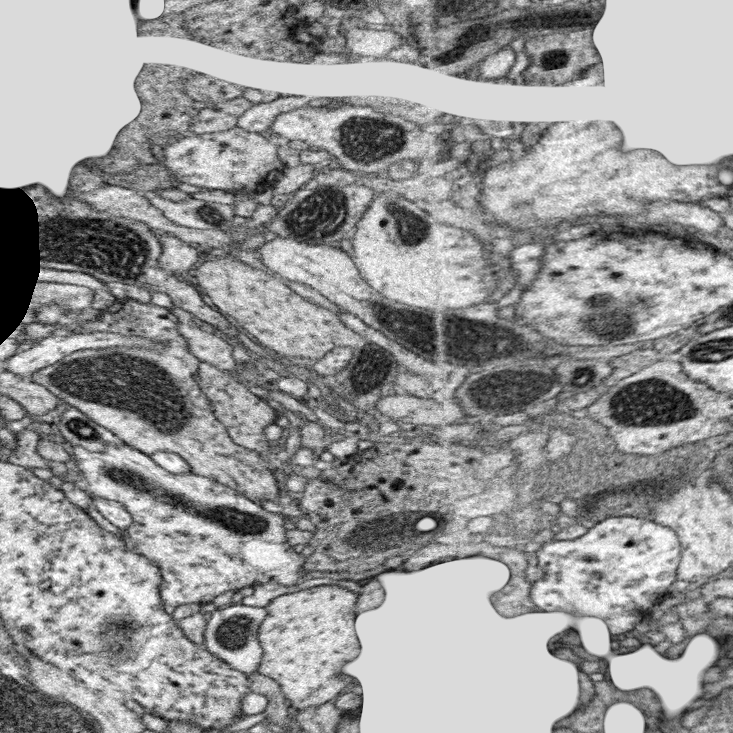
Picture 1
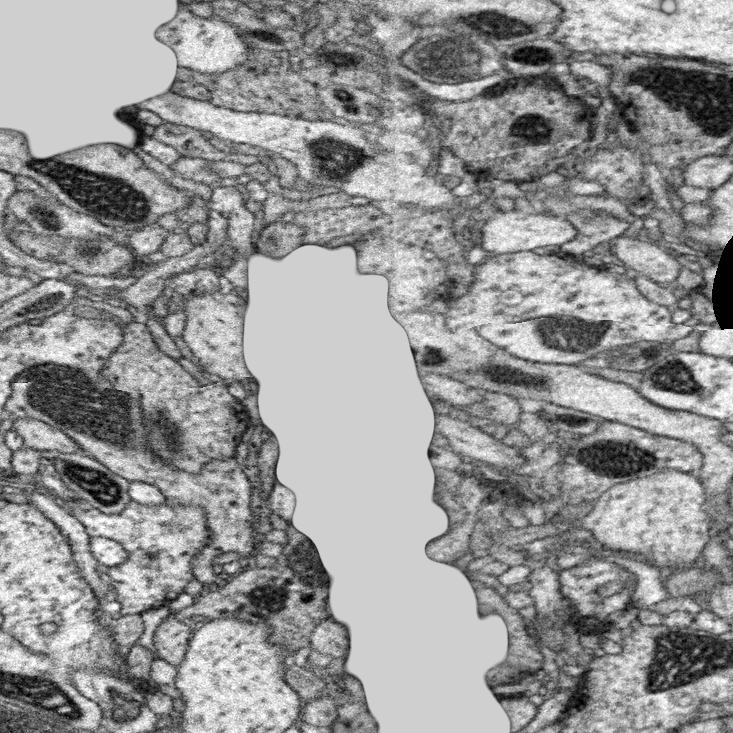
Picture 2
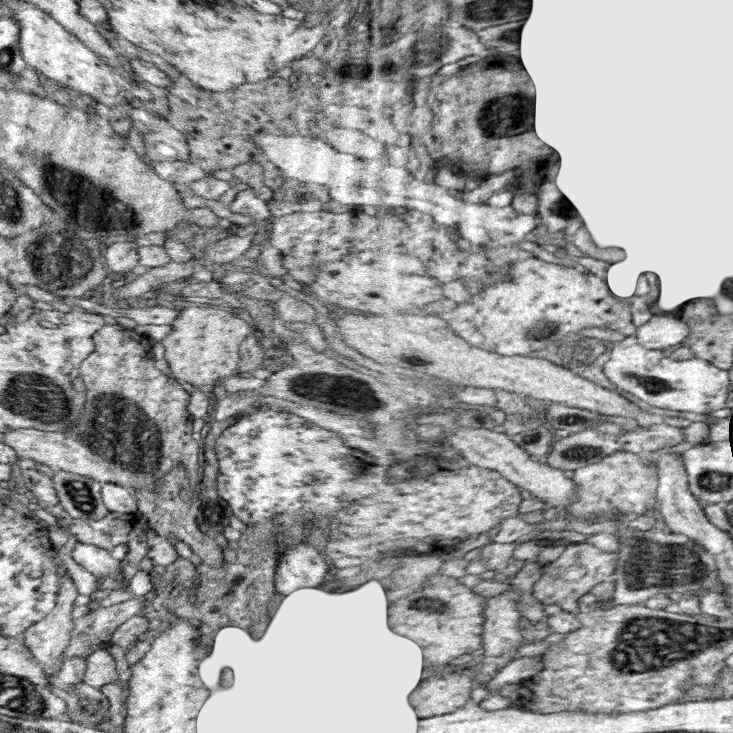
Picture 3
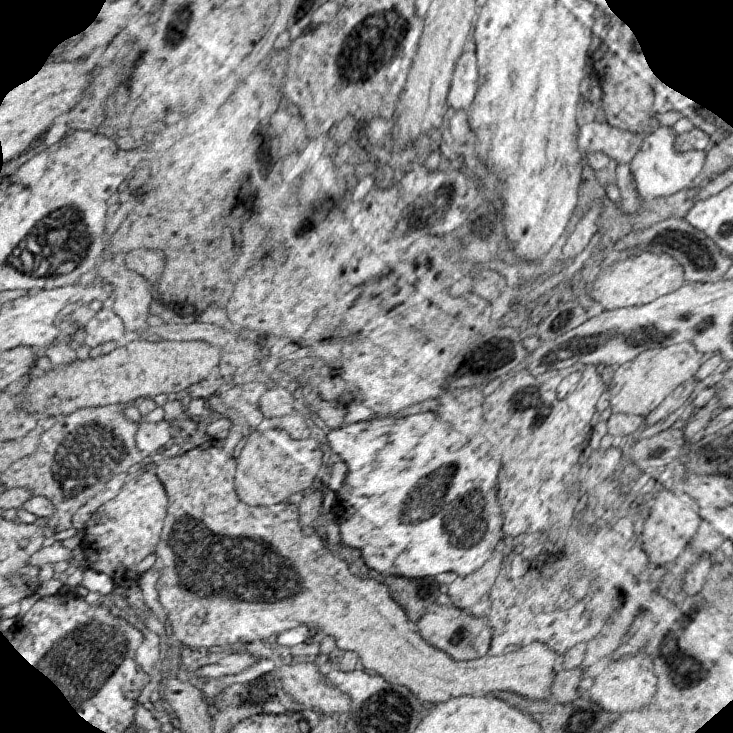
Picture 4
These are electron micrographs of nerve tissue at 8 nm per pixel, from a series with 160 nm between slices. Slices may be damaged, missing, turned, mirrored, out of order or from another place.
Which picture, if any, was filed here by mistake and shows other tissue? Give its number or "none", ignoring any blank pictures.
none

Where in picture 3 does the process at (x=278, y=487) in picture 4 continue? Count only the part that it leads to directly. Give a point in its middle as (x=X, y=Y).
(x=201, y=347)

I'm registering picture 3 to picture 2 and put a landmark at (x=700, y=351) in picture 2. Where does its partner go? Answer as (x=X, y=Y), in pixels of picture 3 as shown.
(x=647, y=341)

